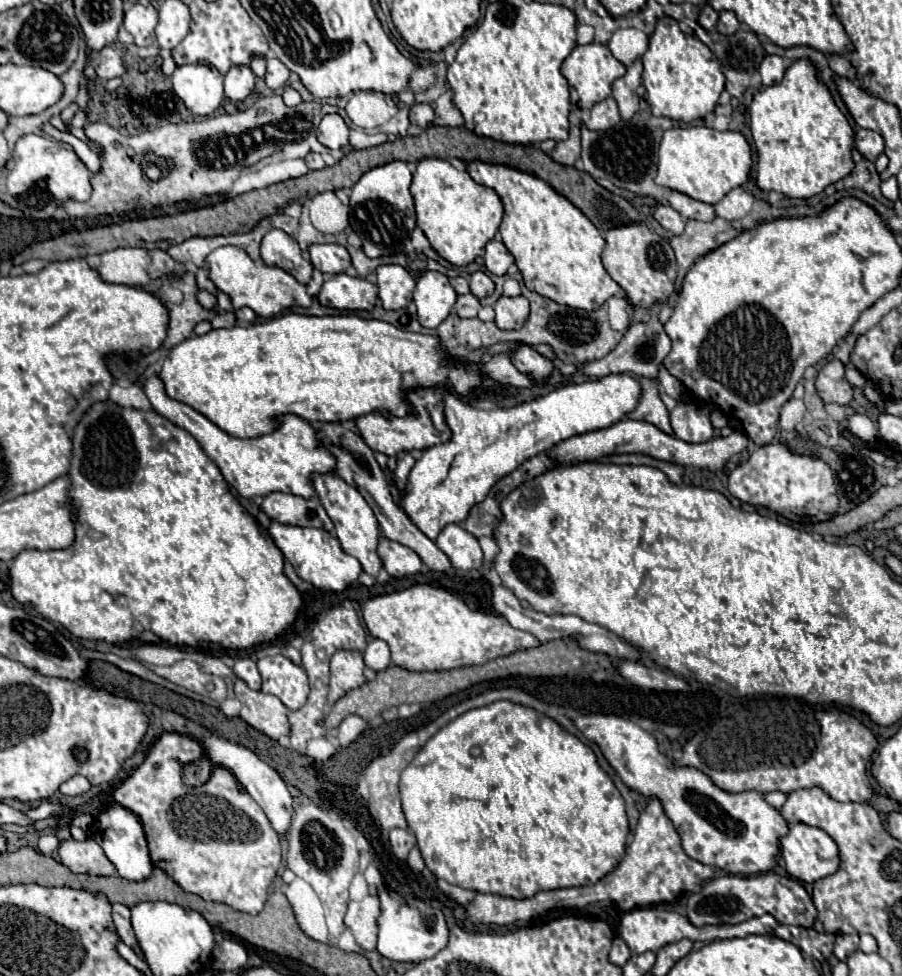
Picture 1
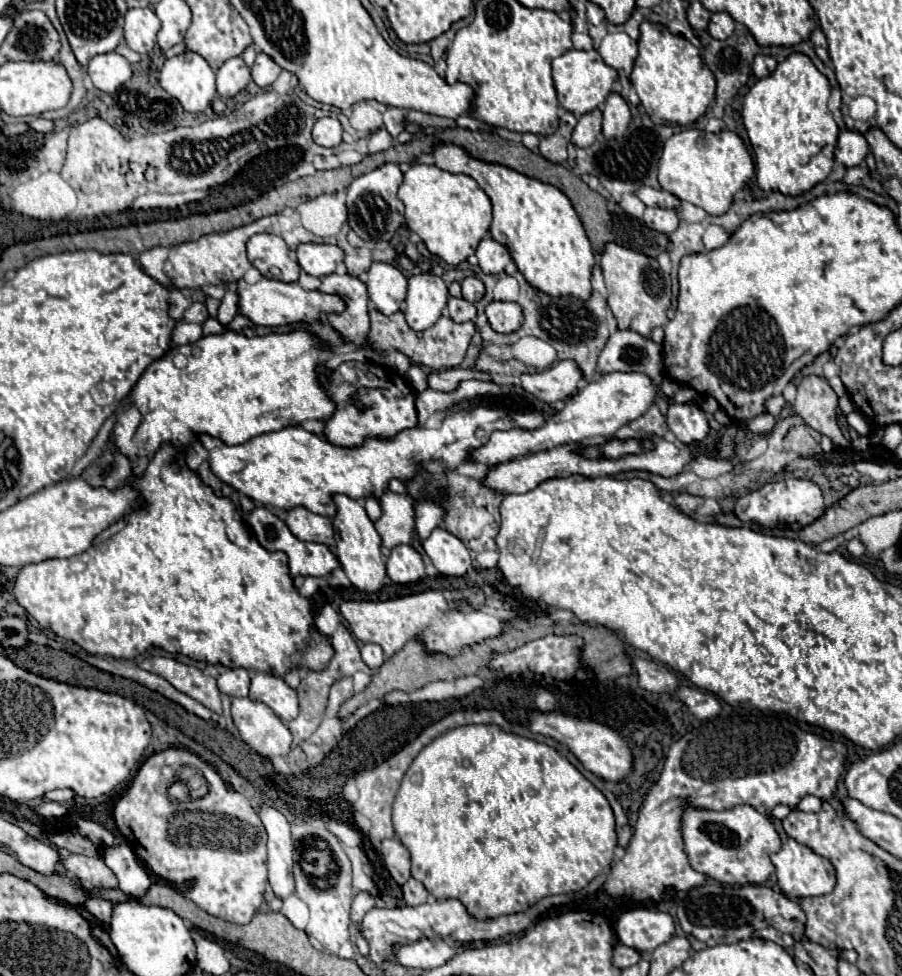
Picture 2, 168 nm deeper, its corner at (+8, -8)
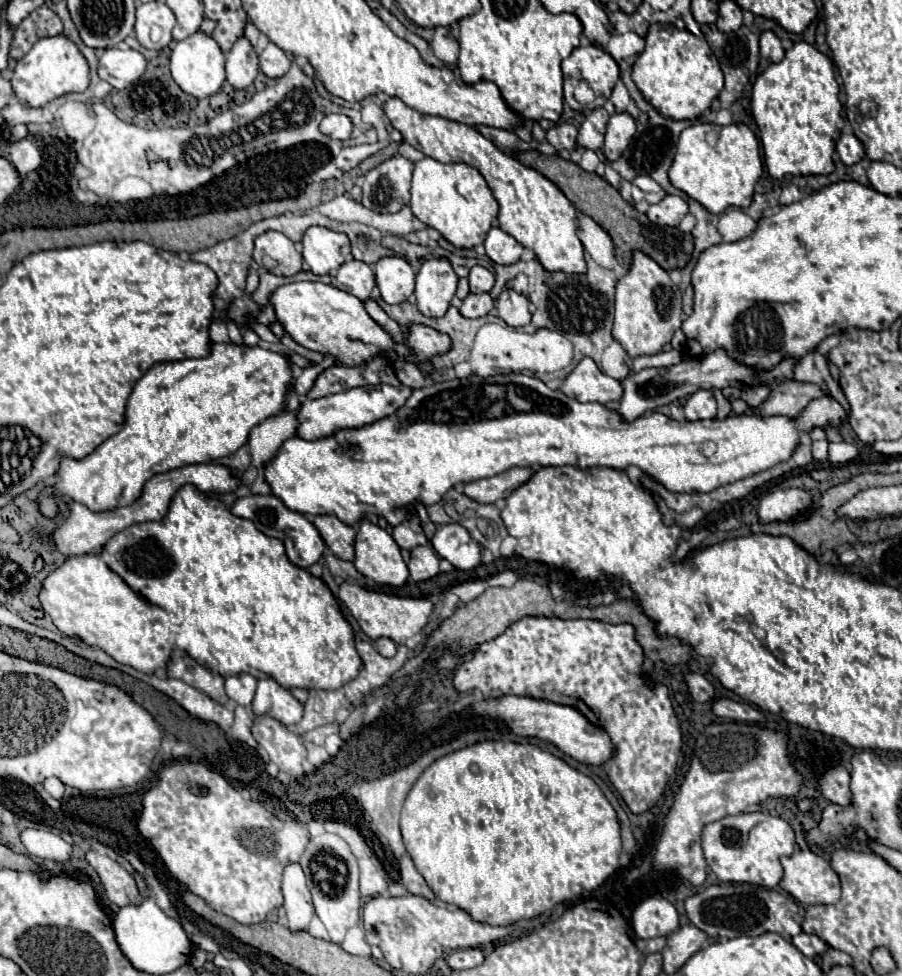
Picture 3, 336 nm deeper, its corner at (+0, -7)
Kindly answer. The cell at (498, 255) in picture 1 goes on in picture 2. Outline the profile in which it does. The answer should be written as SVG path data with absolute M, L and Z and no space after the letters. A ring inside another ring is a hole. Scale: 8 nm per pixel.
M485 237L485 239L479 243L475 255L477 255L477 259L479 259L481 271L487 273L487 275L499 275L499 273L503 273L505 265L511 261L509 251L507 251L501 243L493 241L491 237Z

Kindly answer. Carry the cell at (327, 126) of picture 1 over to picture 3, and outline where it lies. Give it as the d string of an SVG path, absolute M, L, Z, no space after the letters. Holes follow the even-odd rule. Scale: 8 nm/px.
M327 114L321 120L321 132L337 140L347 140L351 136L351 128L353 124L345 114Z

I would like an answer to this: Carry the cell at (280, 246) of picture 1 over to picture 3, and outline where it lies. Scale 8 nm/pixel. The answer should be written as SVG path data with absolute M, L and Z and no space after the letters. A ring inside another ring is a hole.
M269 230L255 240L253 258L277 276L293 276L301 272L303 262L295 244L285 234L275 230Z

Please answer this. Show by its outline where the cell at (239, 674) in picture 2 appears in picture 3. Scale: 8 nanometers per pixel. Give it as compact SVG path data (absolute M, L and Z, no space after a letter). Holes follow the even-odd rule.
M237 674L237 676L225 678L225 692L227 692L227 696L235 704L241 704L245 708L251 706L253 696L255 696L255 688L257 688L257 680L251 674Z

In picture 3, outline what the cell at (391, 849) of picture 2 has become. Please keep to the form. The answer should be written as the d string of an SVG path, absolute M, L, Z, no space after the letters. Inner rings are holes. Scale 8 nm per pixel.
M405 854L405 856L401 858L401 880L403 880L405 888L407 888L411 894L423 896L423 898L427 898L427 900L431 900L431 902L437 902L433 890L427 886L427 882L423 880L423 876L417 872L417 868L415 868L413 860L409 858L409 854Z

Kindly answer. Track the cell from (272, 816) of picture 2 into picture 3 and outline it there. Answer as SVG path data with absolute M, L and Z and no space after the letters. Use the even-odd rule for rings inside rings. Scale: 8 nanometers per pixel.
M289 864L283 874L283 896L287 912L287 928L291 932L301 932L309 928L315 908L311 902L311 892L305 882L305 874L299 864Z

